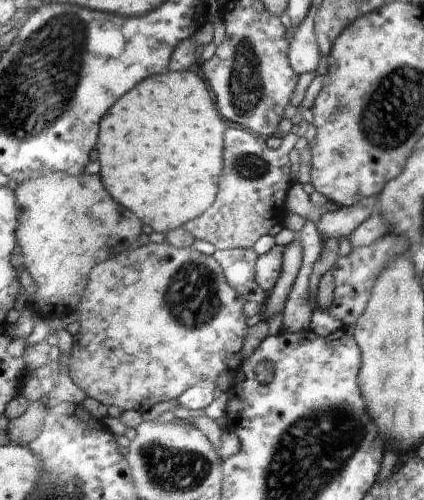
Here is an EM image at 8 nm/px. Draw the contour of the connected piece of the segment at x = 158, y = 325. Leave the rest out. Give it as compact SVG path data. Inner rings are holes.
M146 242L142 246L134 245L132 248L124 250L112 256L105 262L99 262L88 274L87 286L81 296L78 308L79 313L79 332L73 337L73 350L71 350L71 362L69 362L69 372L74 382L86 396L95 398L105 404L105 406L119 406L123 410L137 410L137 412L147 412L148 408L170 400L178 400L188 388L195 386L198 382L211 380L216 382L217 378L225 373L232 372L228 367L229 358L236 354L243 347L248 326L245 323L247 316L243 312L245 298L241 296L228 282L223 274L223 270L211 255L189 248L173 248L165 243Z

